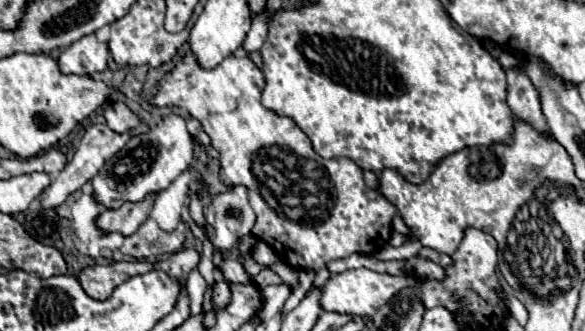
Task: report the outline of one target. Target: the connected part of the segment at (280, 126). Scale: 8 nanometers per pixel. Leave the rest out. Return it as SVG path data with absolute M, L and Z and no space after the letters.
M189 52L189 54L185 54L183 58L179 58L177 64L175 64L175 68L173 68L171 72L167 72L167 74L157 82L157 94L151 96L149 102L151 102L153 106L157 106L157 108L181 106L181 108L187 110L195 120L201 122L203 130L205 130L207 136L211 138L213 148L221 154L221 180L223 180L227 186L243 184L243 186L249 188L249 200L251 200L251 206L255 208L255 214L257 214L257 222L255 222L255 228L253 228L253 236L259 238L259 240L263 240L263 242L267 242L267 244L277 252L277 256L279 256L281 262L285 262L285 264L289 264L289 266L293 266L293 268L315 270L315 272L317 272L317 270L321 270L327 262L337 260L337 258L347 258L347 256L351 256L353 252L361 252L361 254L375 254L375 252L379 252L379 248L385 246L387 240L389 240L389 236L391 236L391 220L393 220L393 216L397 214L397 208L395 208L379 190L371 190L371 188L365 186L365 182L363 182L363 170L361 170L353 160L347 160L347 158L325 160L325 158L321 158L321 156L313 150L313 144L311 144L309 136L307 136L289 116L279 116L277 112L273 112L273 110L269 110L269 108L265 108L265 106L261 104L261 92L263 92L263 72L251 62L249 56L237 58L235 54L231 54L231 56L227 56L227 58L221 62L221 66L207 70L207 68L201 68L199 62L197 62L197 58Z

